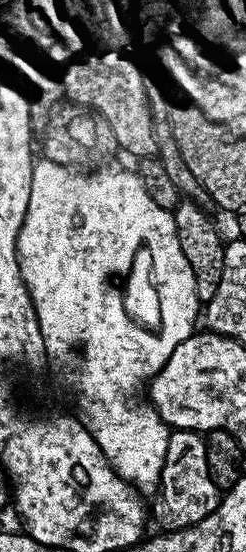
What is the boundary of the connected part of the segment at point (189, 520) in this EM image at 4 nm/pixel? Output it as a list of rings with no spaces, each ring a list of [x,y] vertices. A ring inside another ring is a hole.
[[[172,430],[169,437],[169,449],[165,453],[163,476],[159,479],[157,496],[159,495],[159,523],[163,529],[192,527],[197,521],[209,517],[217,509],[221,498],[221,490],[213,481],[206,467],[206,438],[197,431]]]

